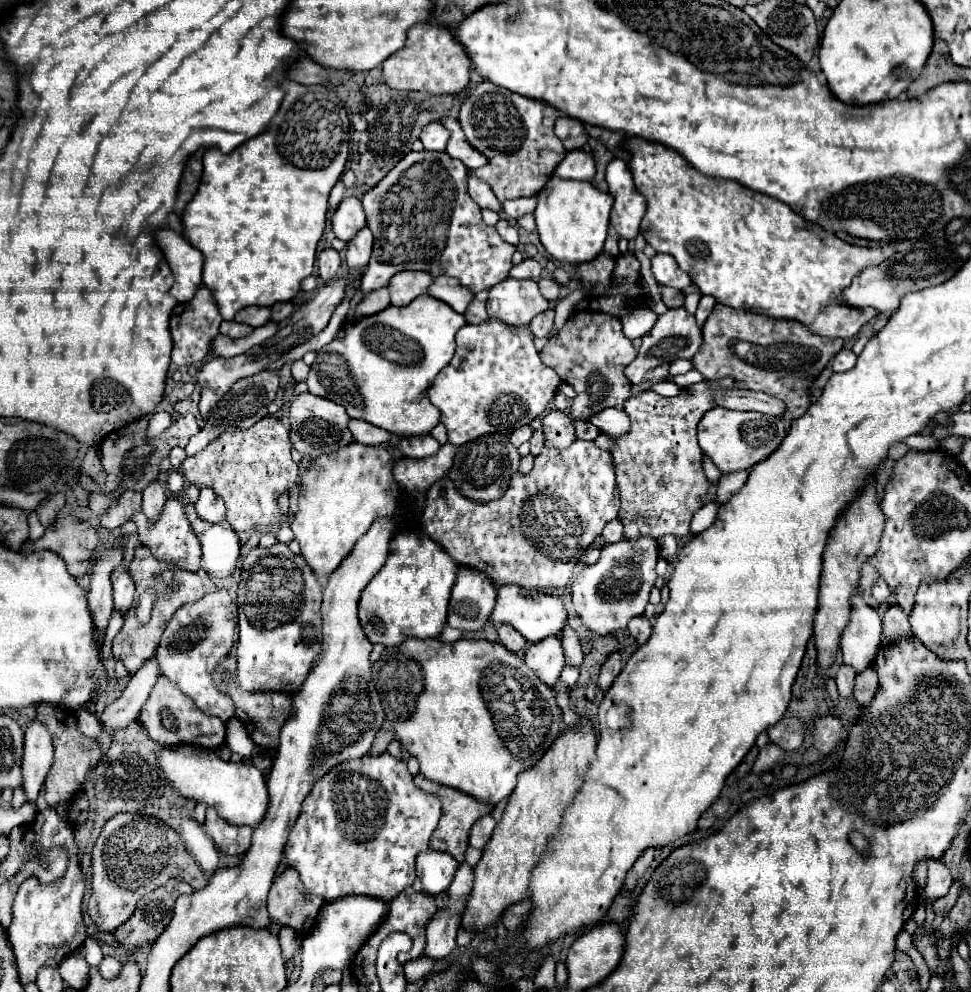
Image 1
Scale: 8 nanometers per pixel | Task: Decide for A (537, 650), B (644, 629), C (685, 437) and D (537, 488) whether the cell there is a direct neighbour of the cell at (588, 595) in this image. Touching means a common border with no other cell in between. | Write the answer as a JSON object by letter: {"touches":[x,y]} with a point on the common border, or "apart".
{"A":"apart","B":{"touches":[632,619]},"C":{"touches":[640,538]},"D":{"touches":[570,582]}}

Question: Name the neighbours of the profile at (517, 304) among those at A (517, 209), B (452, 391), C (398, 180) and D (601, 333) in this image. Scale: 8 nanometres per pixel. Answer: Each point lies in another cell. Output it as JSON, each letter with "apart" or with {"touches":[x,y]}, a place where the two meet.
{"A":"apart","B":{"touches":[507,323]},"C":{"touches":[499,282]},"D":"apart"}

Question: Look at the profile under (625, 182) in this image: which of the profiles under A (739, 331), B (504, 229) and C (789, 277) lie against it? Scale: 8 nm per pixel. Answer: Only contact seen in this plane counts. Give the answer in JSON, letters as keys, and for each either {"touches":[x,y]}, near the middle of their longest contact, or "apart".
{"A":"apart","B":"apart","C":{"touches":[639,193]}}

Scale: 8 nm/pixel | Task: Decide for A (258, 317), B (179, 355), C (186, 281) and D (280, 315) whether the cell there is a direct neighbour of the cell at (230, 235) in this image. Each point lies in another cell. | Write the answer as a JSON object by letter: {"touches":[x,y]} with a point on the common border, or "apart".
{"A":{"touches":[251,305]},"B":{"touches":[214,301]},"C":{"touches":[199,251]},"D":{"touches":[283,302]}}

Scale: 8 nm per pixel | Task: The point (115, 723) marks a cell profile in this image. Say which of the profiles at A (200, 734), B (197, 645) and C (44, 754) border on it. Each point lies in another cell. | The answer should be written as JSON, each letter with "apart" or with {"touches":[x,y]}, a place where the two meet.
{"A":{"touches":[146,699]},"B":{"touches":[157,665]},"C":"apart"}

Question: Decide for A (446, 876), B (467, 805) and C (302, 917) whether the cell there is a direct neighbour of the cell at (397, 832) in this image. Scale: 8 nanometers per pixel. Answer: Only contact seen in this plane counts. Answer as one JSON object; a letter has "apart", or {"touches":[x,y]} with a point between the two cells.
{"A":{"touches":[416,859]},"B":{"touches":[438,802]},"C":{"touches":[305,886]}}

